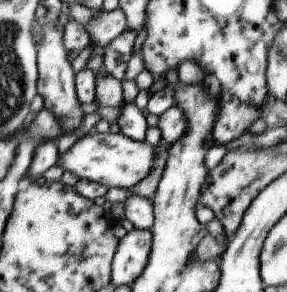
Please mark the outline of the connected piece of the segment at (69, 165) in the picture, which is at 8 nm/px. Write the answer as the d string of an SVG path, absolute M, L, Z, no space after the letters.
M93 129L77 140L65 154L61 154L58 161L63 171L77 175L80 180L95 182L108 188L131 189L149 176L155 158L157 158L155 148L146 142L124 136L122 131L99 133Z

